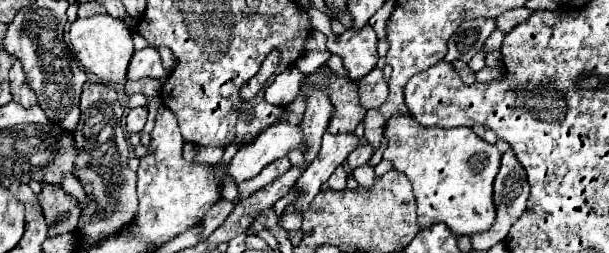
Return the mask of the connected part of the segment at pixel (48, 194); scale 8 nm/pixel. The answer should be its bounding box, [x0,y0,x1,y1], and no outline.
[38,184,80,236]

